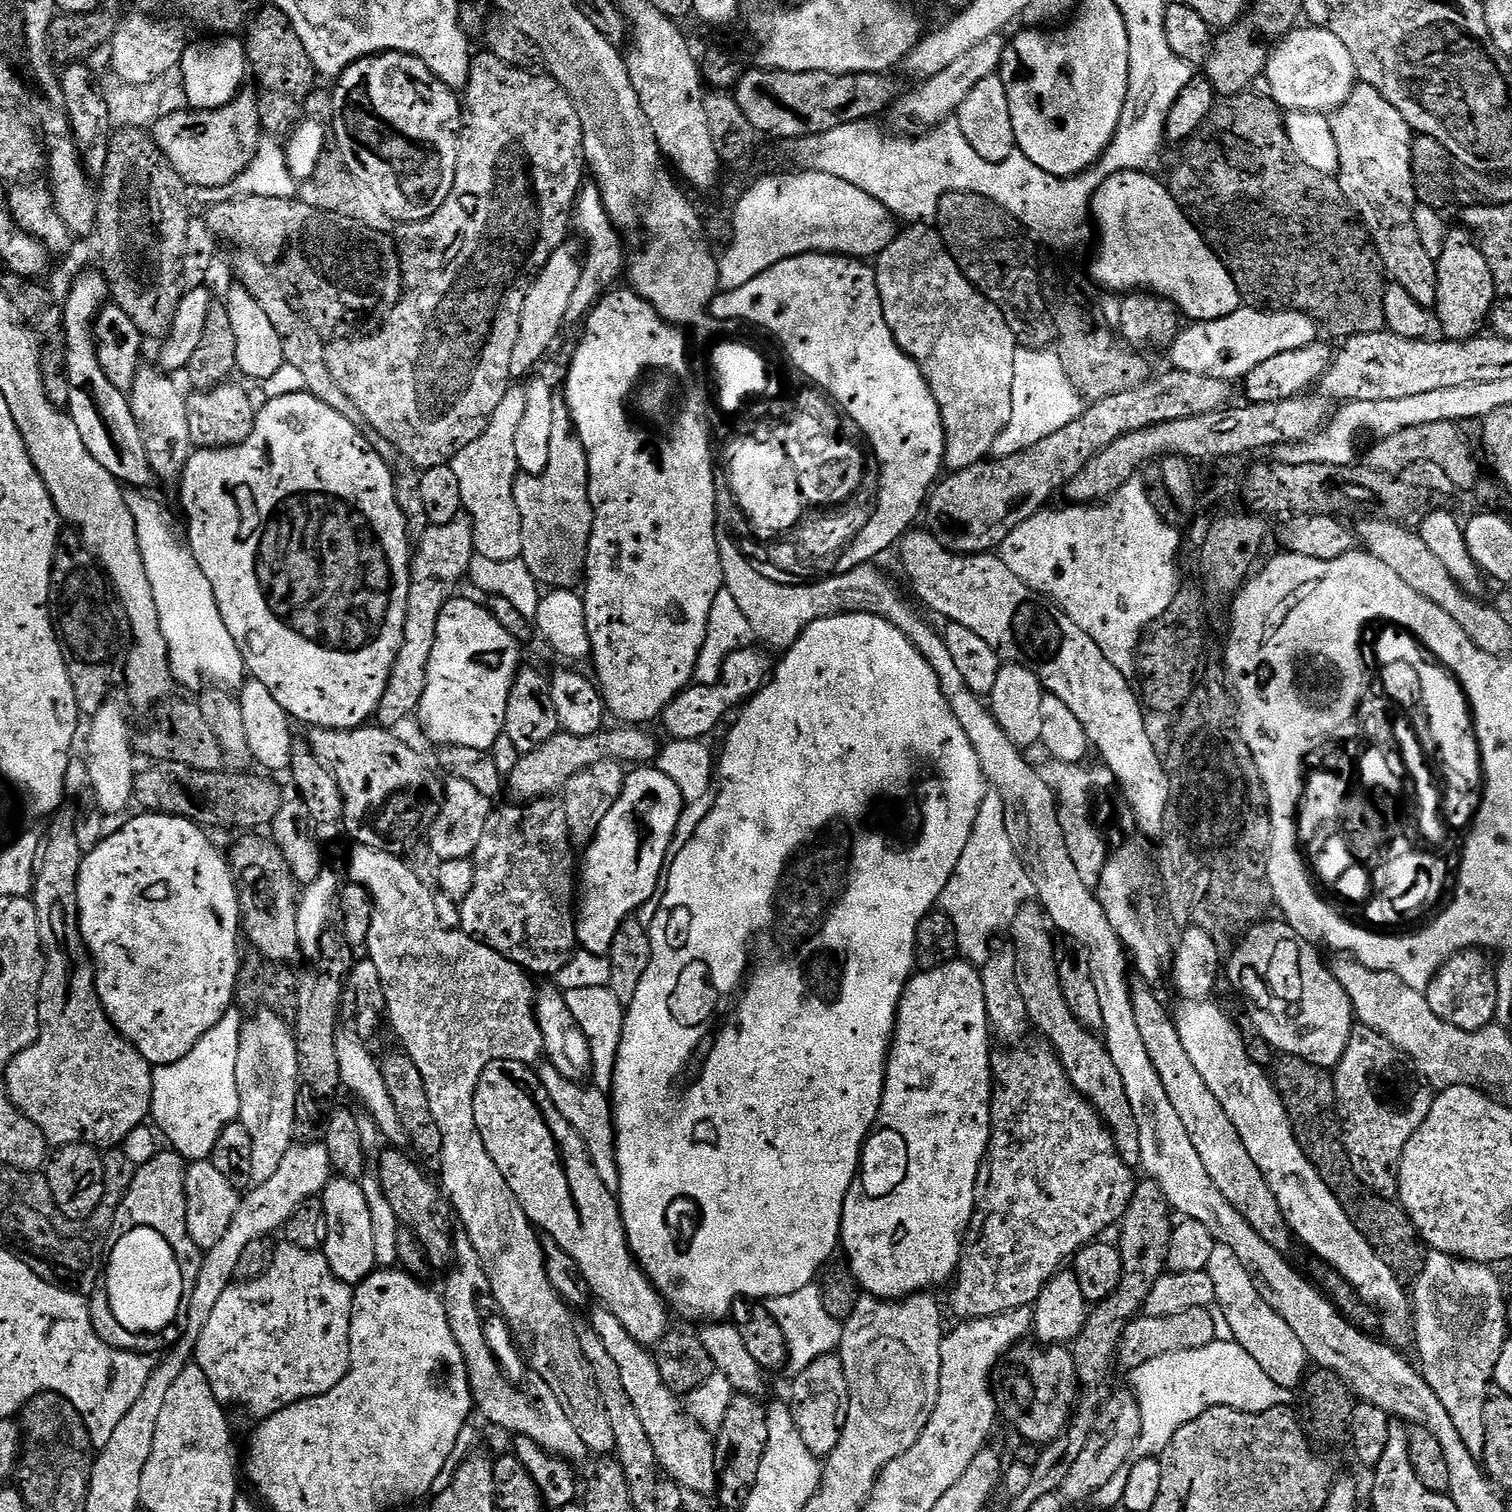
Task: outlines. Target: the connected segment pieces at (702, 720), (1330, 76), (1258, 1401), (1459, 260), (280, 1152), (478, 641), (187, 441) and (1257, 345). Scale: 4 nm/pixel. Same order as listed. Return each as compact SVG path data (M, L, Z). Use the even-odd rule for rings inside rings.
M749 646L738 650L724 663L720 681L716 684L693 683L683 692L677 694L660 716L660 723L662 722L665 730L670 734L669 737L675 740L699 740L707 737L706 734L710 733L721 722L731 708L733 710L739 709L764 689L764 685L768 683L774 671L774 659L772 660L771 655L773 656L773 653L764 646Z
M1297 26L1272 49L1264 71L1272 101L1288 112L1331 114L1346 102L1358 83L1350 50L1330 30L1315 26Z
M1228 1338L1217 1339L1215 1344L1202 1346L1202 1350L1182 1350L1178 1354L1162 1354L1162 1358L1153 1358L1152 1361L1145 1362L1133 1370L1130 1380L1132 1380L1130 1388L1140 1406L1142 1418L1140 1437L1132 1451L1136 1460L1159 1458L1166 1450L1166 1446L1170 1446L1179 1428L1186 1426L1186 1422L1194 1422L1194 1418L1206 1414L1206 1410L1211 1408L1265 1412L1271 1408L1291 1405L1294 1400L1293 1389L1278 1386L1278 1382L1274 1382L1274 1378L1270 1378L1270 1374L1266 1374L1266 1370L1262 1370L1262 1366L1258 1366L1258 1362L1254 1362L1254 1358L1250 1358L1250 1354L1246 1354L1246 1350L1242 1350L1240 1344Z
M1463 226L1453 227L1449 231L1444 249L1436 261L1438 274L1438 298L1434 316L1440 319L1443 335L1450 340L1470 340L1485 327L1492 311L1492 305L1498 299L1496 283L1486 266L1482 250L1472 239L1471 232Z
M253 1011L253 1016L243 1021L236 1071L240 1099L238 1120L246 1126L246 1130L250 1130L250 1142L254 1142L253 1185L267 1182L278 1171L282 1158L286 1158L292 1148L295 1104L300 1088L298 1050L293 1025L276 1012L259 1011Z
M454 598L442 610L438 618L438 634L434 638L434 654L430 654L430 666L426 674L426 690L420 699L418 721L424 732L436 746L473 747L488 752L504 731L506 706L512 689L512 679L521 667L522 644L498 624L483 603Z
M141 367L139 374L134 378L134 386L130 393L132 405L132 418L138 429L138 440L144 443L144 456L152 467L152 472L164 484L179 485L186 466L190 462L194 445L190 438L190 418L188 417L188 402L185 393L180 393L180 388L175 384L171 375L165 374L159 367Z
M1242 306L1226 318L1192 322L1177 332L1176 339L1170 344L1170 364L1172 368L1186 370L1186 374L1206 374L1206 378L1240 382L1250 370L1254 370L1254 366L1270 362L1274 354L1302 350L1304 346L1317 343L1316 332L1316 321L1301 312L1269 312Z

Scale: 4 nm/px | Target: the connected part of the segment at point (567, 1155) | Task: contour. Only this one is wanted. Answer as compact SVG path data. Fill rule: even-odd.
M495 1060L486 1066L486 1070L482 1070L482 1078L478 1078L478 1086L474 1090L474 1122L478 1126L478 1134L482 1134L486 1154L490 1154L490 1158L494 1162L494 1166L498 1166L502 1178L506 1178L514 1198L518 1198L518 1206L522 1206L528 1221L539 1229L547 1239L558 1242L558 1246L562 1246L562 1250L566 1250L566 1254L570 1254L570 1258L574 1258L574 1262L578 1262L578 1270L582 1270L582 1274L586 1278L589 1293L595 1299L597 1296L600 1299L597 1301L607 1308L608 1312L614 1314L622 1322L622 1326L626 1326L626 1330L630 1330L630 1338L634 1338L645 1346L656 1346L670 1331L670 1325L668 1325L670 1309L658 1289L649 1282L648 1275L641 1270L640 1263L632 1254L632 1247L628 1244L628 1235L624 1232L624 1219L620 1217L619 1199L613 1193L608 1192L606 1186L602 1186L602 1178L598 1178L598 1170L594 1170L582 1138L578 1138L574 1126L570 1126L570 1122L566 1122L566 1118L562 1118L562 1114L558 1114L558 1106L554 1106L554 1102L550 1102L550 1098L544 1093L539 1075L533 1069L531 1072L528 1068L531 1067L522 1060Z

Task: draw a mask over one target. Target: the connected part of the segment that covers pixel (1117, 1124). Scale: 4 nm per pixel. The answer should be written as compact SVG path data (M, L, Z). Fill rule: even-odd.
M1033 902L1018 910L1010 929L1010 947L1016 953L1014 970L1018 973L1018 990L1022 990L1022 998L1026 998L1031 1027L1035 1031L1037 1028L1044 1035L1041 1037L1052 1045L1072 1085L1091 1102L1108 1125L1121 1158L1129 1166L1139 1165L1142 1142L1138 1138L1138 1122L1130 1108L1130 1098L1126 1098L1126 1086L1122 1086L1122 1074L1118 1074L1118 1066L1114 1066L1114 1058L1110 1058L1105 1041L1097 1033L1083 1028L1078 1018L1070 1014L1070 1006L1066 1006L1066 998L1062 998L1062 986L1058 982L1060 960L1056 956L1056 944L1047 927L1044 909Z

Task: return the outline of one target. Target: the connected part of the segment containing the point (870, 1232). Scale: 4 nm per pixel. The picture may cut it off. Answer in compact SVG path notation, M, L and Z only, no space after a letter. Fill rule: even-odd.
M957 958L951 960L948 964L943 964L940 968L929 968L927 970L920 970L913 975L912 979L908 981L908 985L904 988L904 993L900 999L900 1005L896 1011L896 1030L892 1038L892 1047L888 1049L888 1069L884 1075L884 1097L882 1098L882 1106L880 1113L876 1119L876 1127L864 1142L864 1150L860 1154L860 1170L856 1177L856 1181L850 1186L850 1190L846 1194L846 1202L844 1203L844 1213L842 1214L842 1222L840 1223L840 1244L848 1251L847 1263L852 1269L854 1278L859 1282L861 1289L869 1296L877 1296L879 1300L902 1300L905 1296L915 1296L917 1294L927 1293L929 1290L936 1290L939 1284L947 1285L949 1281L955 1277L959 1266L960 1257L966 1251L966 1239L964 1235L968 1232L968 1223L972 1220L972 1211L977 1211L978 1196L976 1200L976 1179L981 1179L982 1169L986 1164L986 1157L988 1155L988 1143L992 1137L992 1057L994 1055L993 1049L988 1049L988 1036L990 1040L990 1025L988 1022L988 1015L986 1014L986 994L982 986L982 978L980 977L980 968L975 963L969 962L964 958Z

